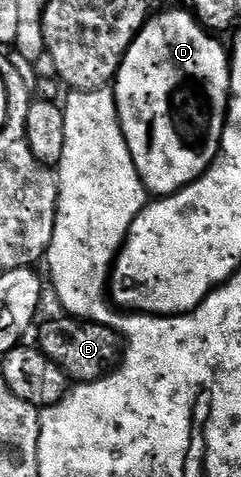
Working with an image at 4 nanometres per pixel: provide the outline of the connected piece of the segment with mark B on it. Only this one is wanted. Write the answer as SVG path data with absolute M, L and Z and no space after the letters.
M61 317L44 323L42 327L41 325L37 327L37 330L39 329L38 339L36 339L38 349L44 351L75 383L96 381L119 361L124 349L123 339L118 331L110 326L87 322L80 318Z

